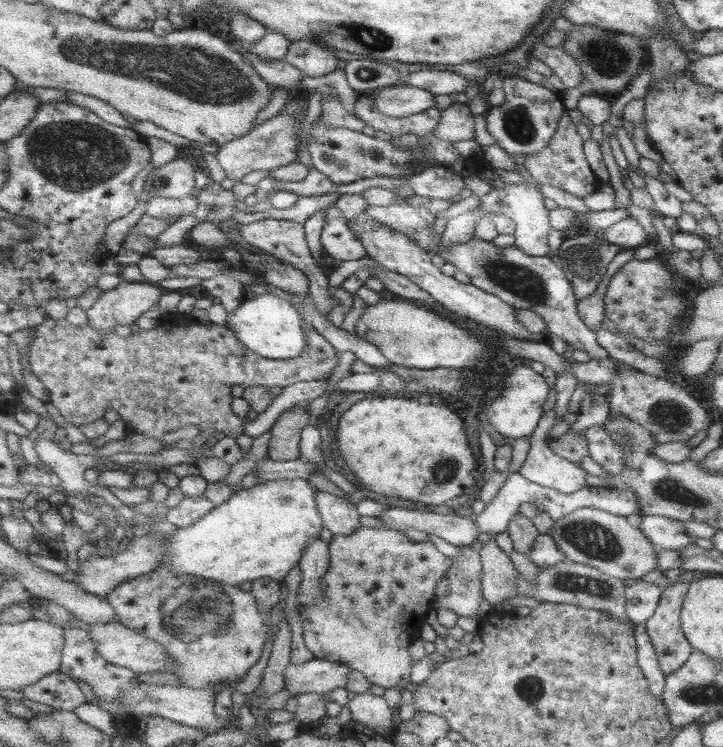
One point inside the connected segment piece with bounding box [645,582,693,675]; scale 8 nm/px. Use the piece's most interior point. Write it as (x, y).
(672, 649)

